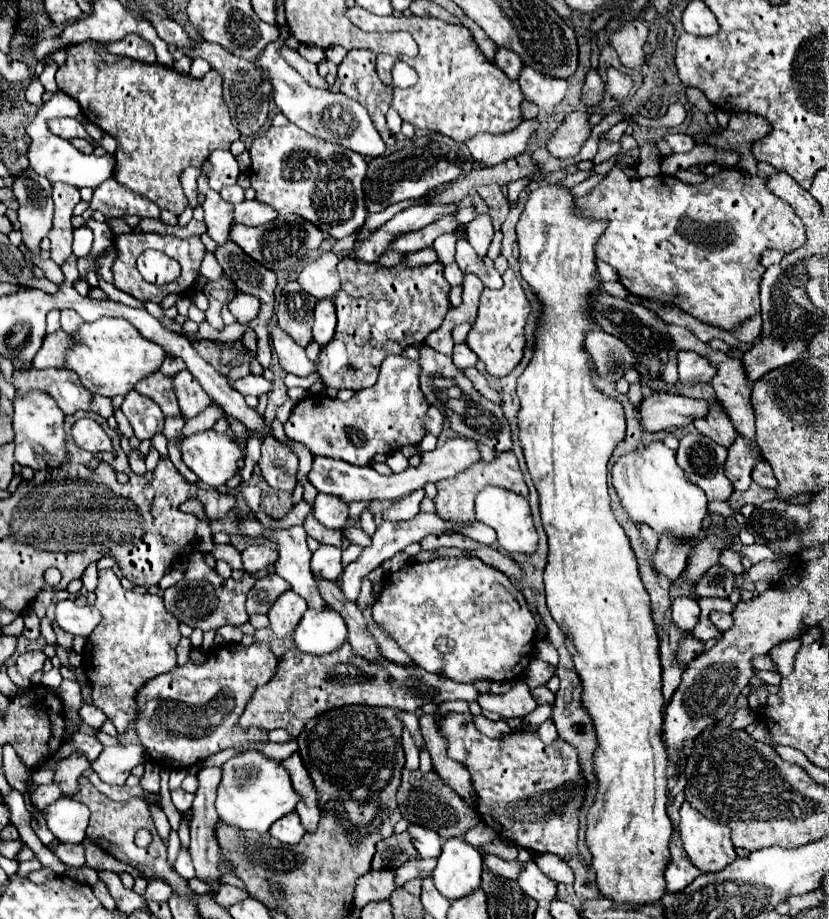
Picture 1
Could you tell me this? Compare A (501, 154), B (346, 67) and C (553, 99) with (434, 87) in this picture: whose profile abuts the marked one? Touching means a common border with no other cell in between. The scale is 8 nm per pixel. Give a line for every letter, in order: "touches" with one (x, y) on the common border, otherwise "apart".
A: touches (494, 134)
B: touches (377, 75)
C: touches (520, 89)

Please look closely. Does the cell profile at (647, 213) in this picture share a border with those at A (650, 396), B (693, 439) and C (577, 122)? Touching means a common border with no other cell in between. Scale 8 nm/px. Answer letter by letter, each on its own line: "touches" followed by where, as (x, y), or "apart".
A: apart
B: apart
C: apart

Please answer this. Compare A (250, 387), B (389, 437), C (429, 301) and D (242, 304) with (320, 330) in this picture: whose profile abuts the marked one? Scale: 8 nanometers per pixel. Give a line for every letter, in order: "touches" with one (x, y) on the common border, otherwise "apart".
A: apart
B: apart
C: touches (335, 323)
D: apart

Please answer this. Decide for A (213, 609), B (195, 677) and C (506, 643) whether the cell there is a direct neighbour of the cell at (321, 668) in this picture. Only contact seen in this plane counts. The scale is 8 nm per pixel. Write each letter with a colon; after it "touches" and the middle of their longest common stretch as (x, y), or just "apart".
A: apart
B: touches (252, 696)
C: touches (440, 673)

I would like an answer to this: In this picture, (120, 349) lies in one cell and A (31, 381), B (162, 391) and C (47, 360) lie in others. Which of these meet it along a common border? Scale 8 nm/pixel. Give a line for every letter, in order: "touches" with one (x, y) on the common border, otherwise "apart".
A: touches (84, 384)
B: touches (144, 376)
C: touches (66, 350)

